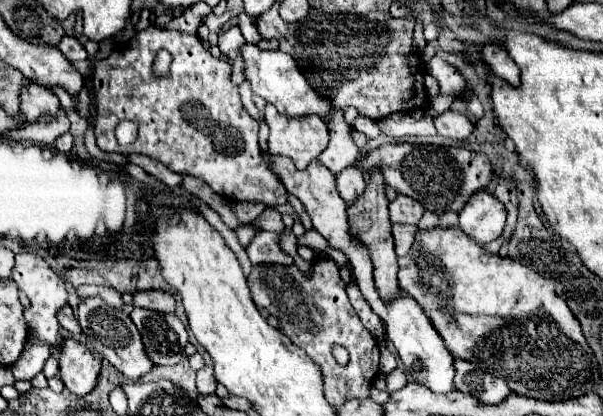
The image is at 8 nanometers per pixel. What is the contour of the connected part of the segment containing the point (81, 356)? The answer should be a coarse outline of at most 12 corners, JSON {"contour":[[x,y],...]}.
{"contour":[[63,339],[59,377],[83,397],[101,369],[85,345]]}

